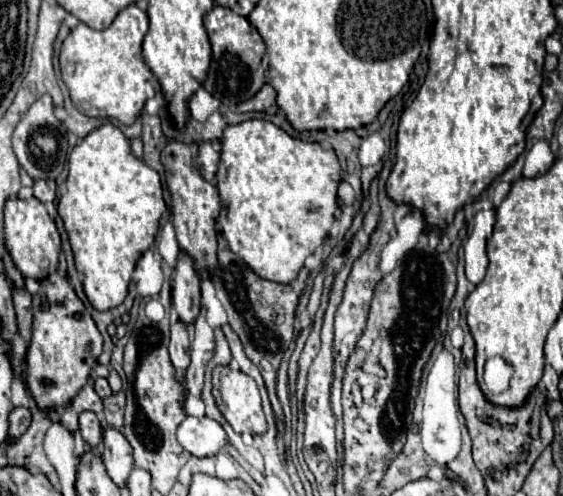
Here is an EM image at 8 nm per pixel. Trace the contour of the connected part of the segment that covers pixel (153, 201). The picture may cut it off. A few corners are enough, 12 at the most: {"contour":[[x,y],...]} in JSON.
{"contour":[[105,121],[59,199],[97,311],[127,297],[167,211],[155,169]]}

